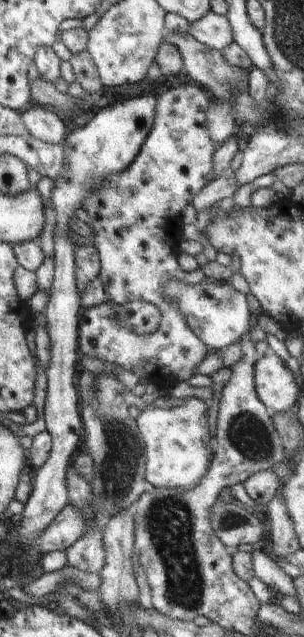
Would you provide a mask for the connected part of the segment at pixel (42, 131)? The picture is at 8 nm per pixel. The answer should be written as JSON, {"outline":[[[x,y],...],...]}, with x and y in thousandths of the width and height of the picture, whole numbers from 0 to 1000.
{"outline":[[[102,163],[69,174],[69,188],[89,209],[141,224],[204,228],[214,220],[214,190],[204,190],[161,170],[141,171]]]}

